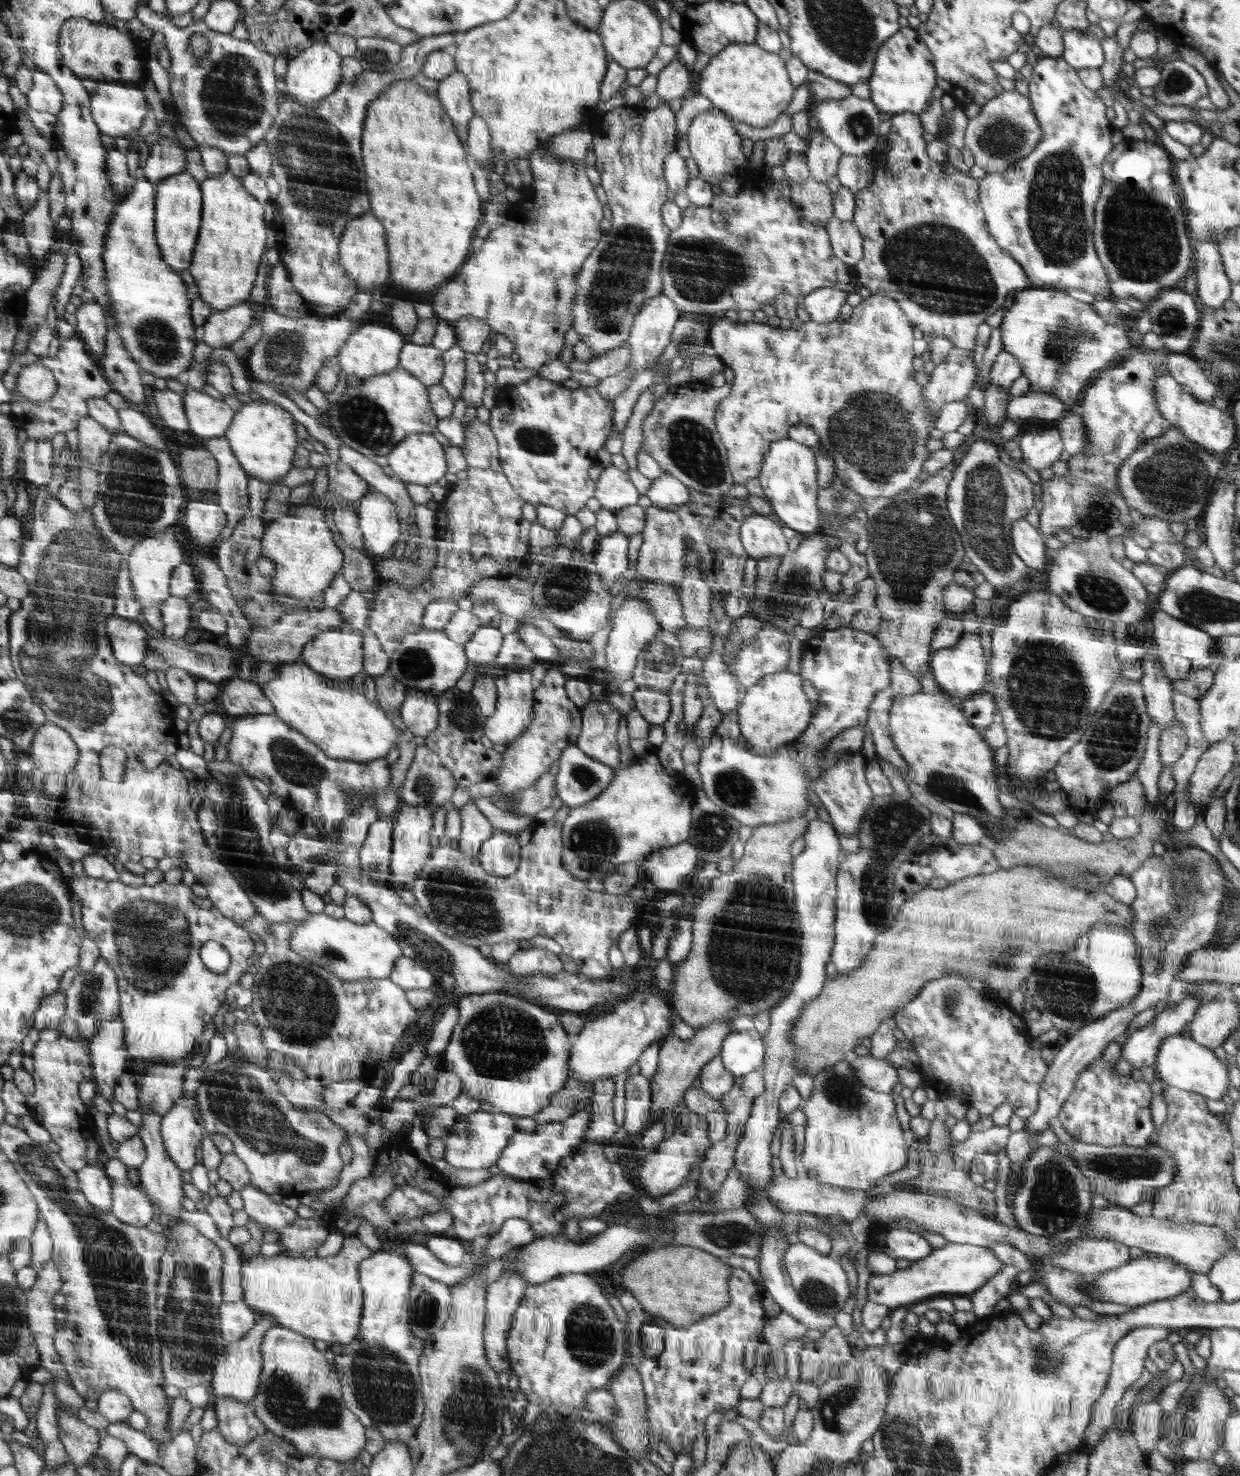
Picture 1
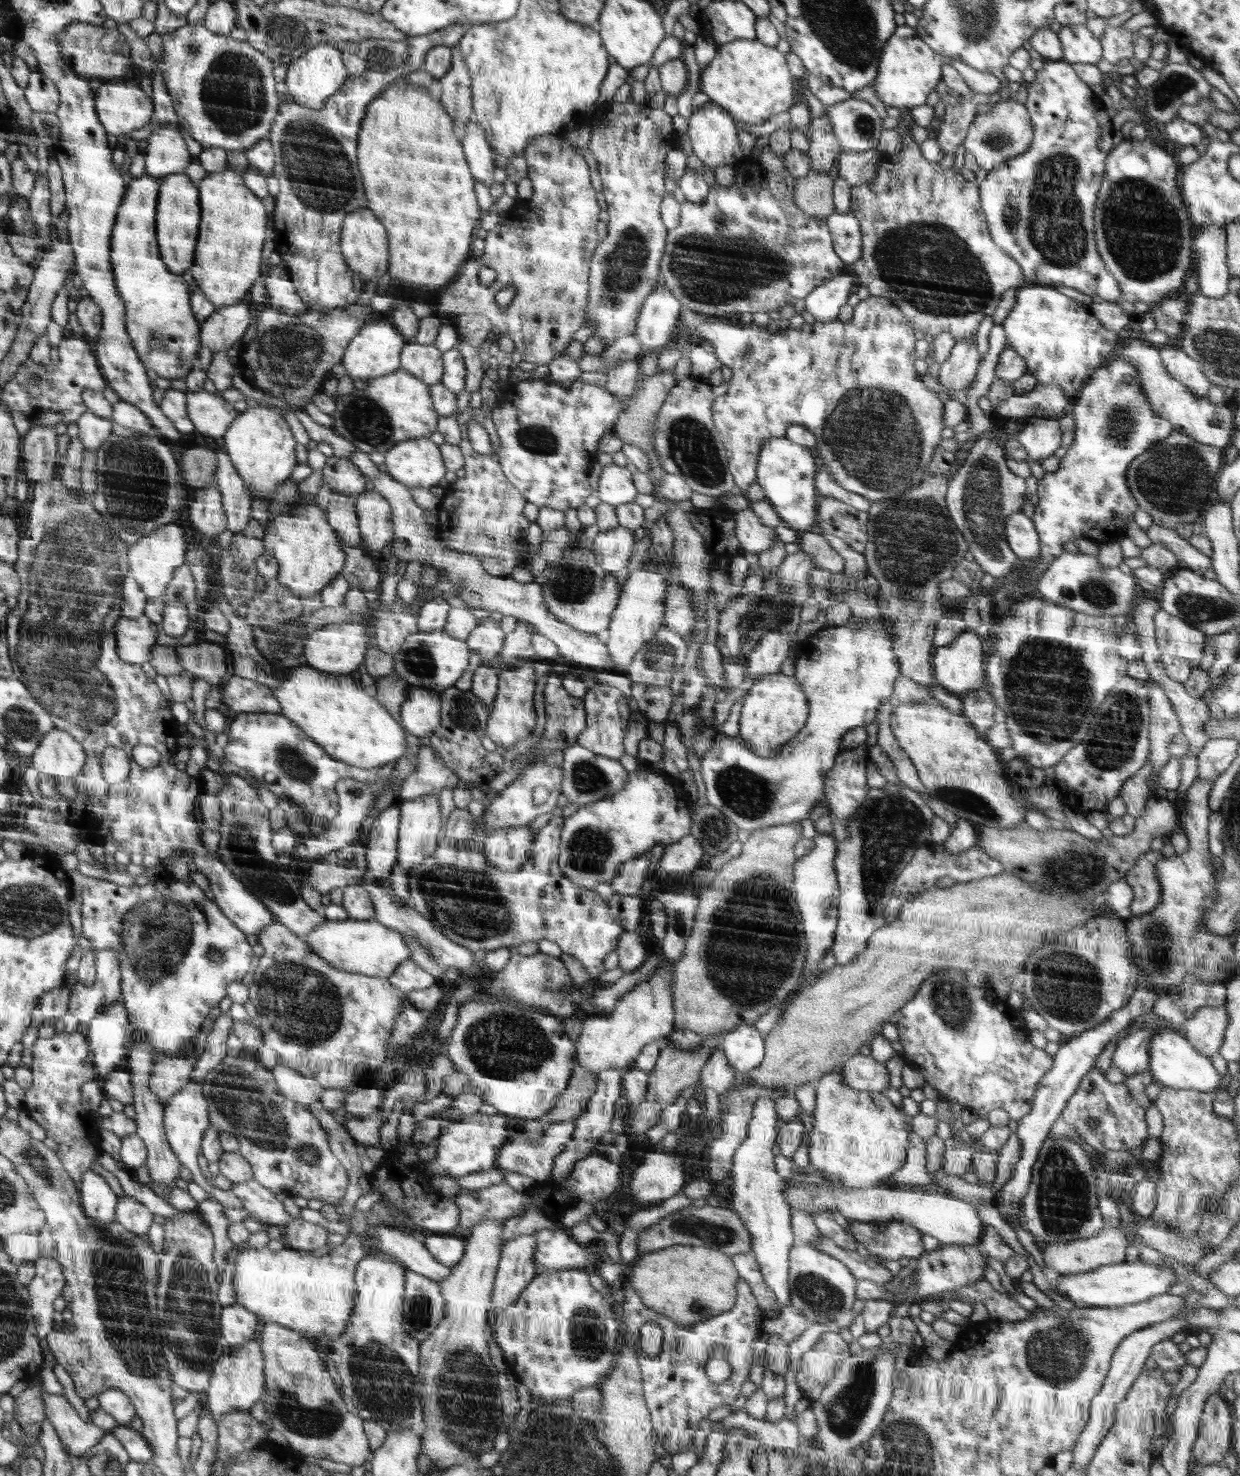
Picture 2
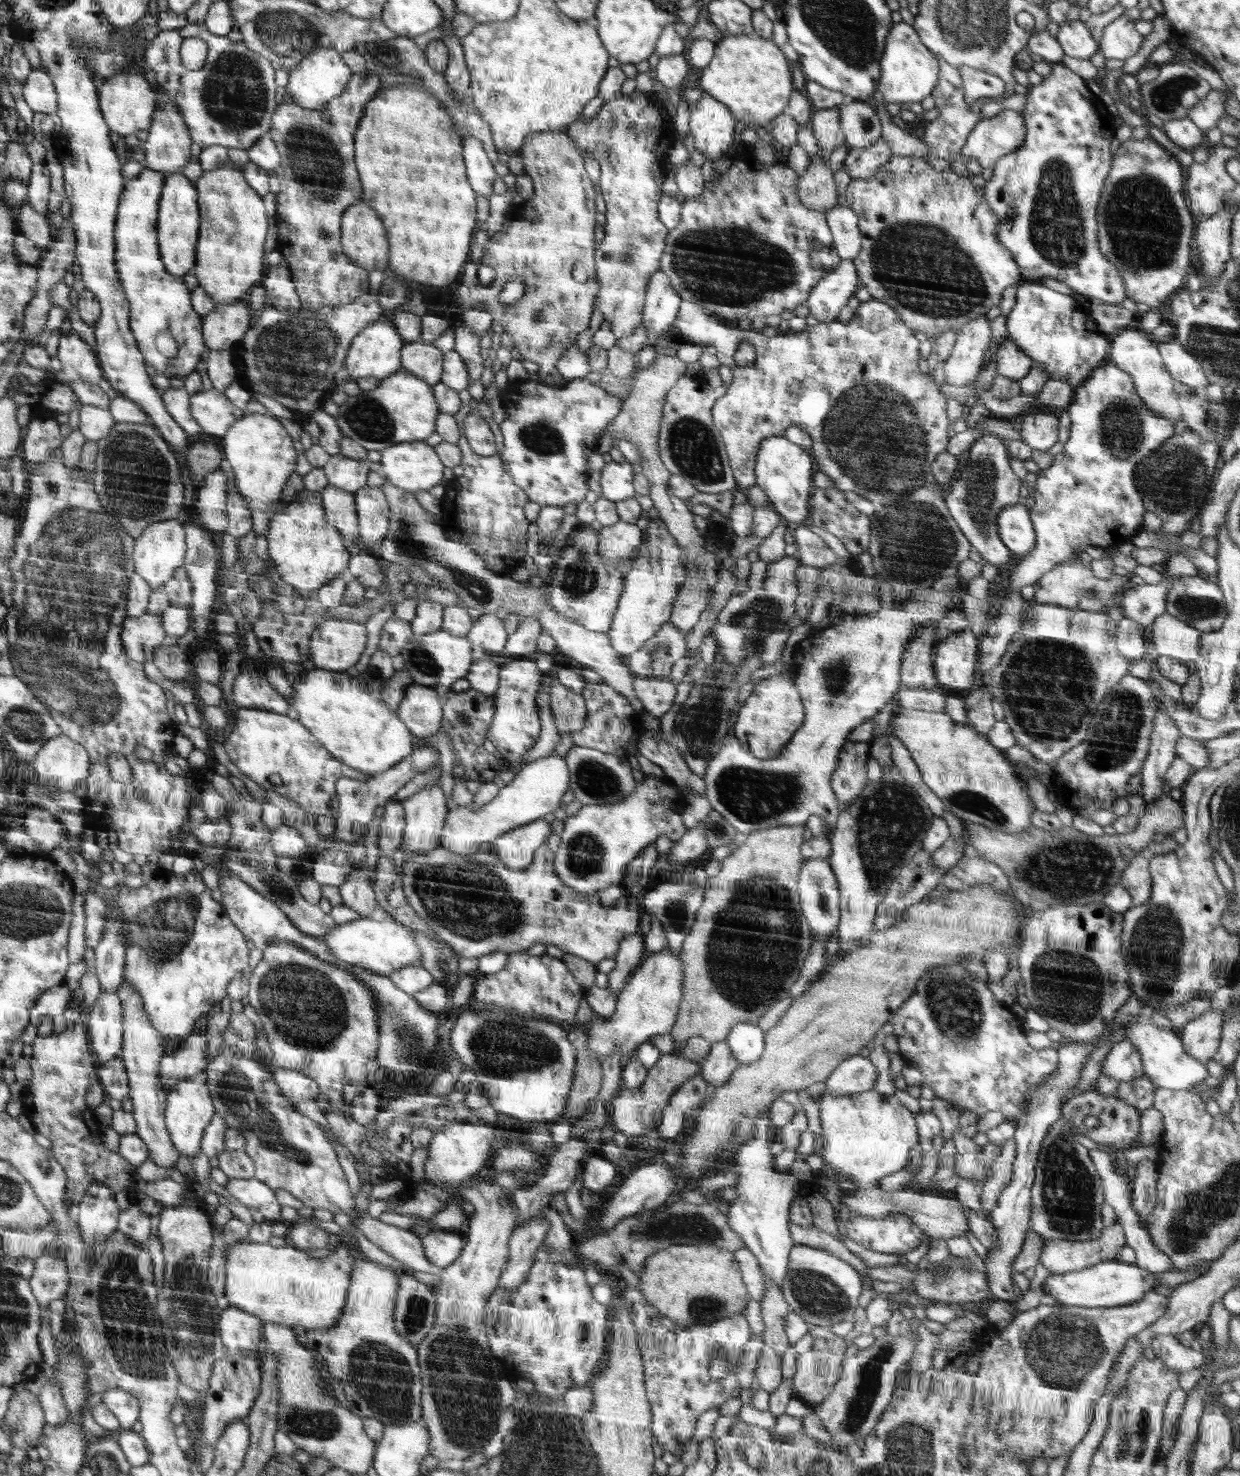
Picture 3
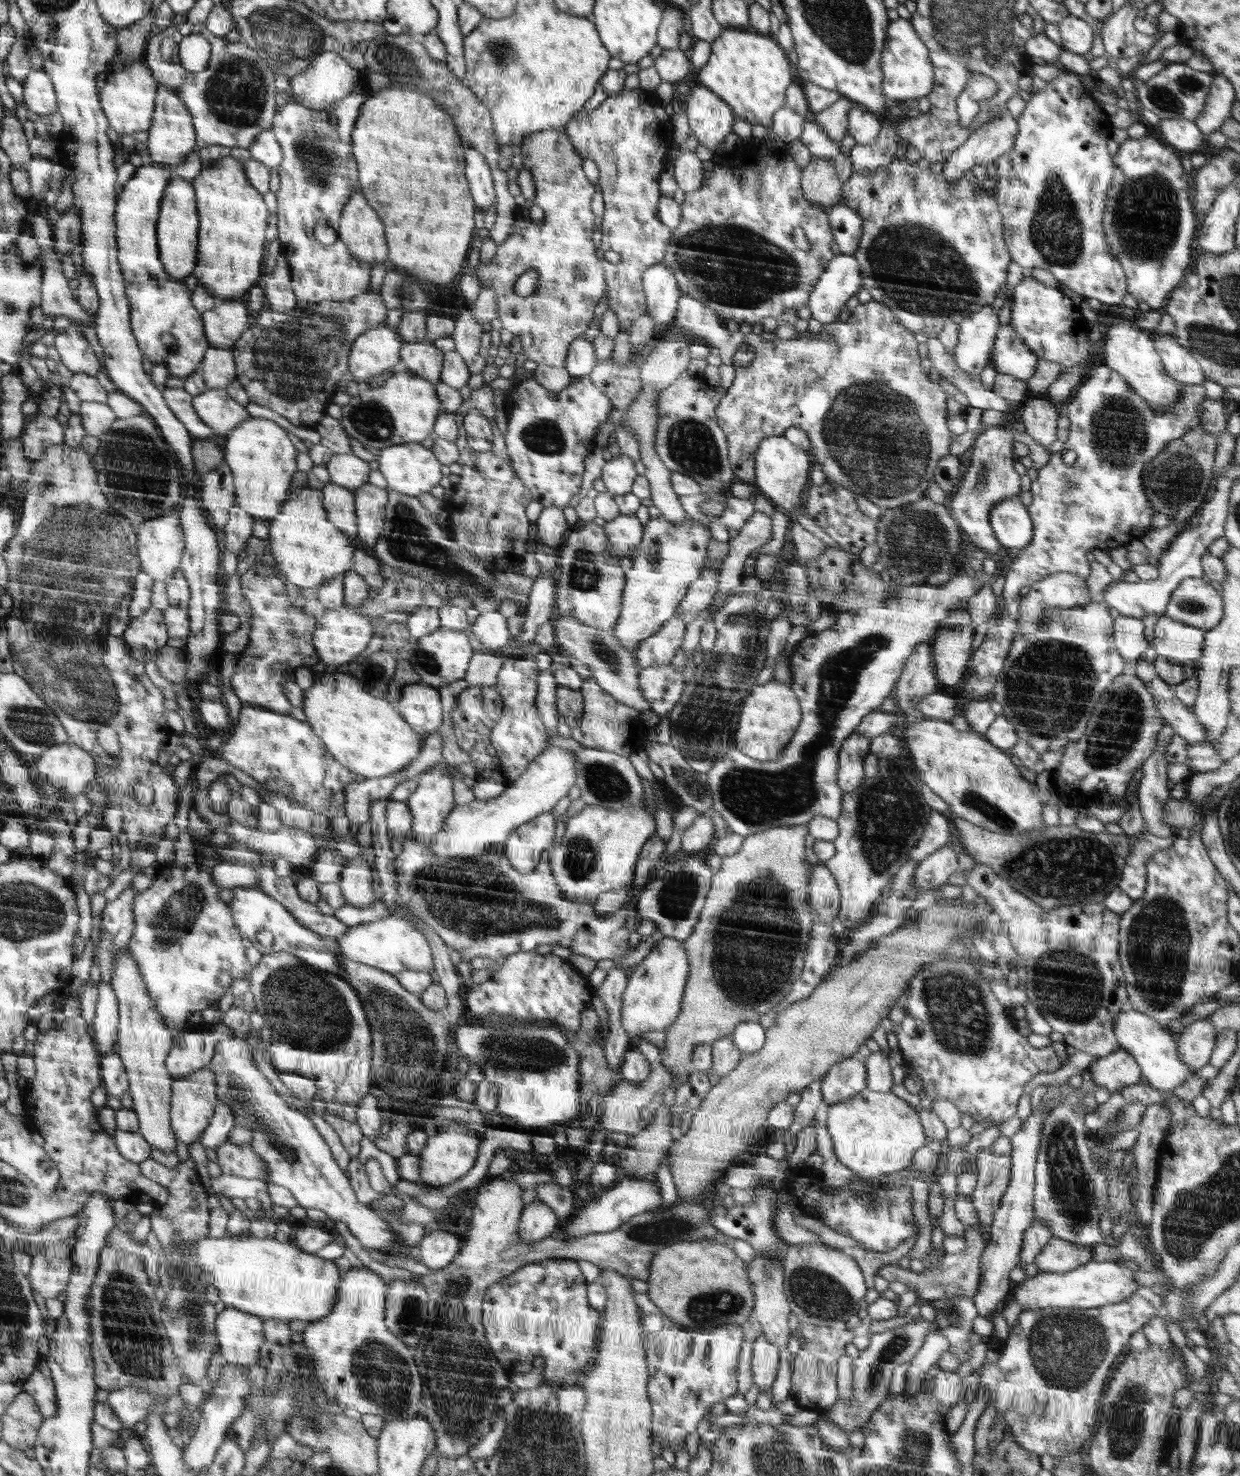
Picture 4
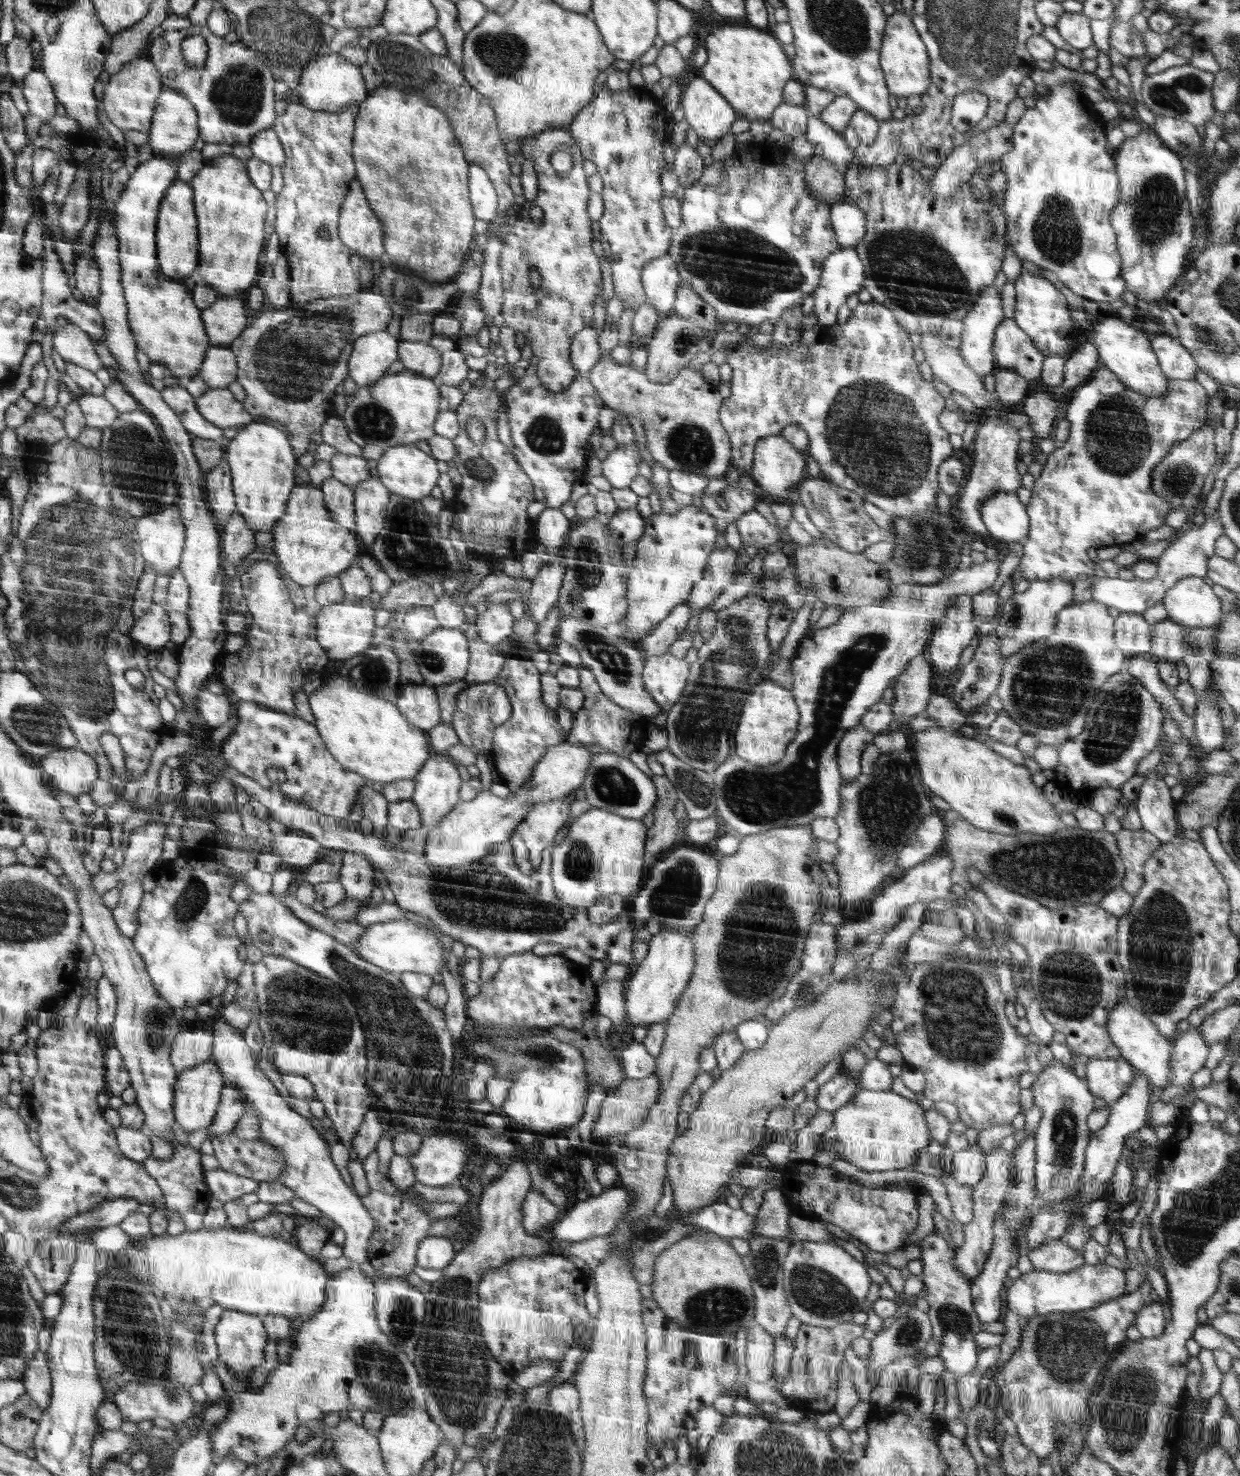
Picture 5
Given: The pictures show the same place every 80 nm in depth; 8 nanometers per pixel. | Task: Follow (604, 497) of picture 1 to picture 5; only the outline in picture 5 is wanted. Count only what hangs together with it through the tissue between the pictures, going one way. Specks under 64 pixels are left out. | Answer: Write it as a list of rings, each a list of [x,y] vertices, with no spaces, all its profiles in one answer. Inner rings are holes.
[[[637,443],[617,445],[602,462],[602,472],[611,486],[628,489],[631,480],[638,476],[638,464],[642,462]]]

